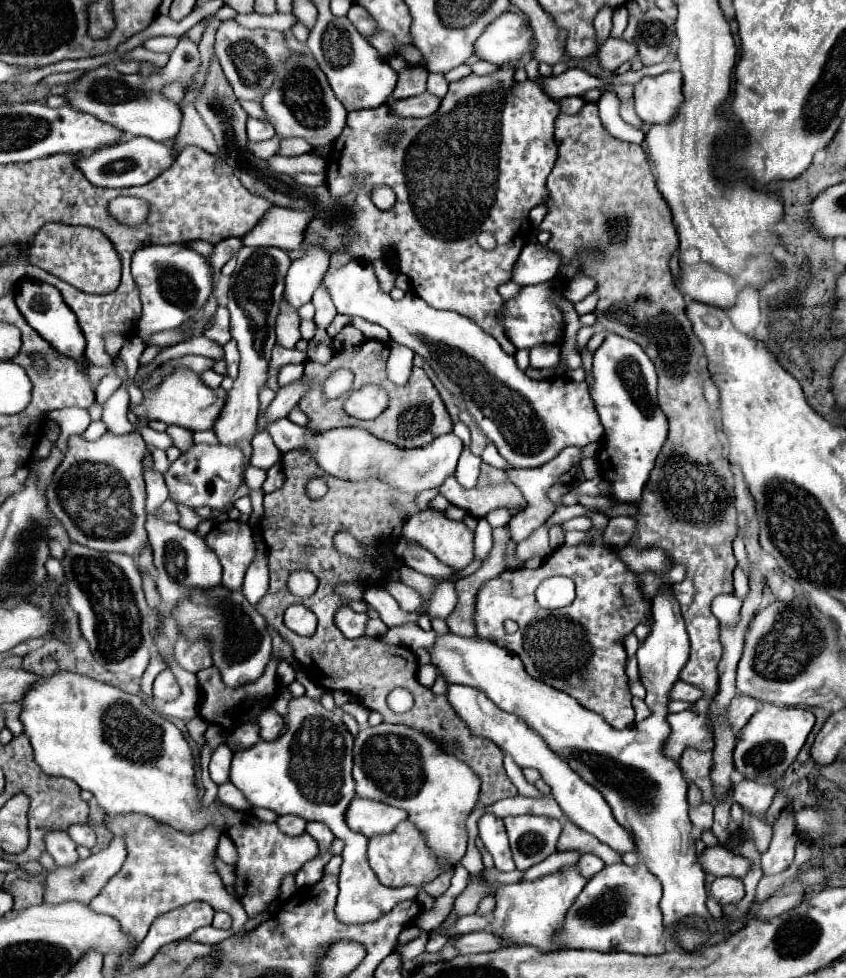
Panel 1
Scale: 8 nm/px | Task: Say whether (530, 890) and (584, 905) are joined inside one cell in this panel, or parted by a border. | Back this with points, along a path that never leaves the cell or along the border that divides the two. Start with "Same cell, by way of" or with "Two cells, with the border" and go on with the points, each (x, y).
Two cells, with the border (557, 948), (553, 938), (559, 931), (560, 925), (565, 919), (571, 904), (584, 890), (587, 880)

